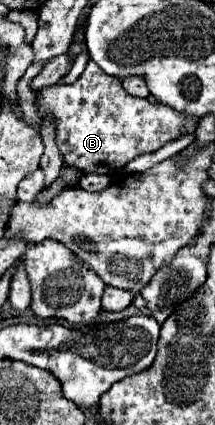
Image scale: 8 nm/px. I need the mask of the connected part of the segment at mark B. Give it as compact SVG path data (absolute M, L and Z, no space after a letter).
M93 60L87 62L83 74L73 84L55 84L37 92L39 114L53 112L57 118L57 146L65 164L77 166L81 172L115 174L135 156L155 152L165 142L179 136L181 130L195 132L199 118L183 116L163 104L151 104L147 98L129 96L115 76L97 68Z

